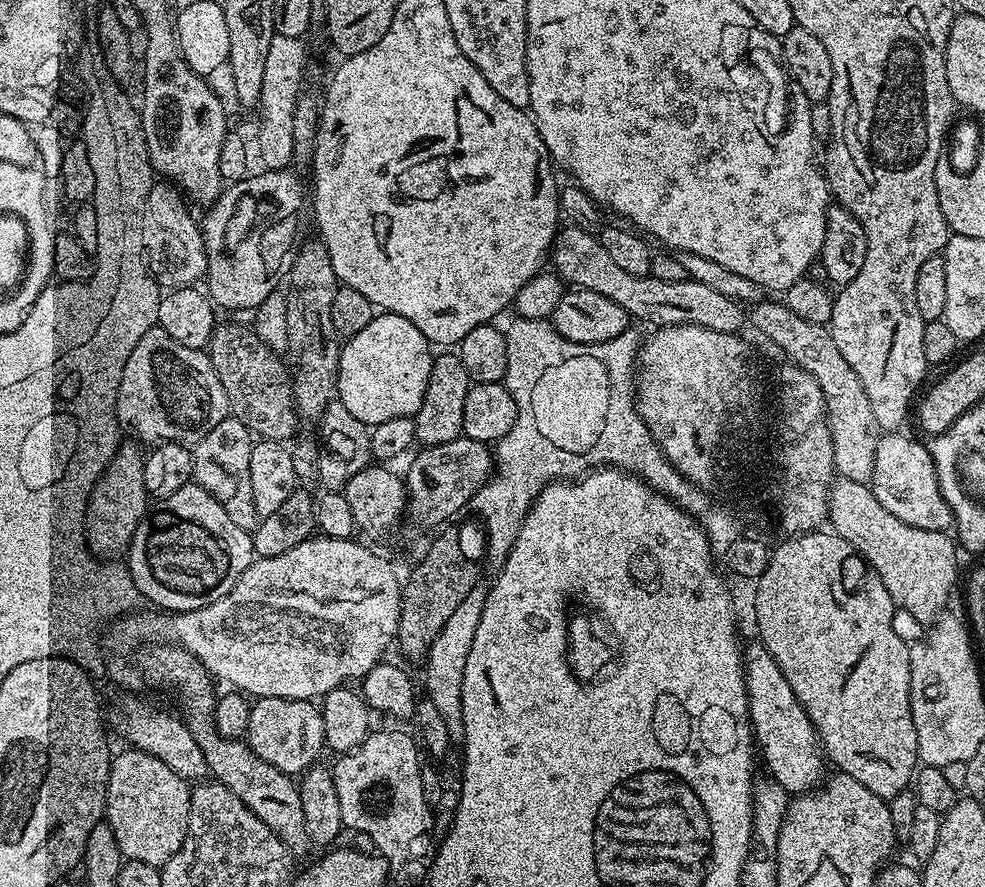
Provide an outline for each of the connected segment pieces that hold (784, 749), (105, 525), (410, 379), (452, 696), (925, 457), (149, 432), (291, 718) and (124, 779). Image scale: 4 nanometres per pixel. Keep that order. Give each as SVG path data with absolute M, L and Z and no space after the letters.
M753 642L742 652L744 658L744 685L748 691L748 716L752 719L752 734L755 747L764 755L767 775L776 780L789 794L812 791L825 779L826 757L816 736L816 728L810 722L802 702L794 698L790 682L782 674L776 659L764 649L764 645Z
M124 442L117 447L112 461L88 496L88 508L84 512L86 544L100 558L123 557L134 538L134 530L150 511L150 497L144 477L145 453L139 443L131 443Z
M393 312L373 315L370 326L358 330L358 334L343 341L340 350L340 367L337 370L336 390L339 403L344 404L346 410L350 410L354 418L358 418L358 422L369 426L390 422L390 418L415 417L422 406L424 391L432 373L433 359L433 345L429 344L422 330L414 326L414 322L406 322L406 318Z
M477 586L470 590L470 594L467 594L454 614L447 619L438 638L434 638L426 657L426 665L428 664L428 677L424 680L425 686L428 687L426 698L434 702L438 714L442 714L442 722L446 722L446 730L456 742L464 739L462 674L466 670L466 658L470 654L470 646L474 646L474 630L478 630L478 618L482 618L485 595L483 587Z
M903 431L881 435L876 442L876 451L872 454L872 478L870 487L874 498L899 518L906 526L914 526L918 530L934 530L948 532L952 528L952 511L946 506L946 498L942 498L942 490L938 486L938 474L934 470L934 458L928 453L927 443L919 444Z
M159 326L142 334L138 346L134 346L134 350L130 350L130 358L126 358L126 370L122 370L122 382L118 386L116 419L121 429L129 428L137 436L133 436L137 441L148 446L166 442L195 446L228 415L226 390L222 390L222 382L207 351L174 342L174 338L170 338L170 334L166 334L166 330Z
M273 696L259 697L250 710L250 726L246 743L278 770L293 778L299 777L317 763L320 751L325 751L324 723L319 707L311 700L287 700Z
M139 750L115 753L108 775L106 823L114 830L114 838L124 860L150 862L162 866L182 846L190 818L192 788L166 762L158 762Z

